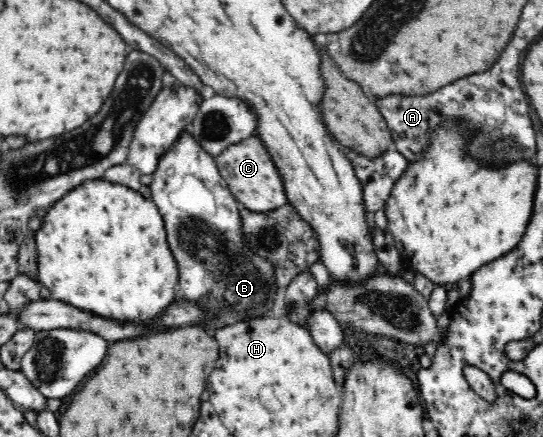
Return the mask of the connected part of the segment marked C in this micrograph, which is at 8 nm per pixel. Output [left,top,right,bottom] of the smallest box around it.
[214,134,287,212]

